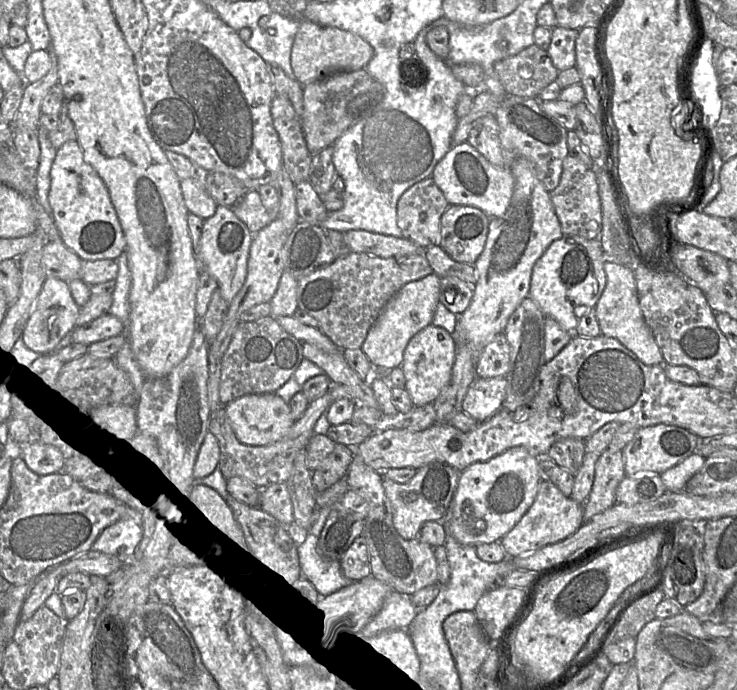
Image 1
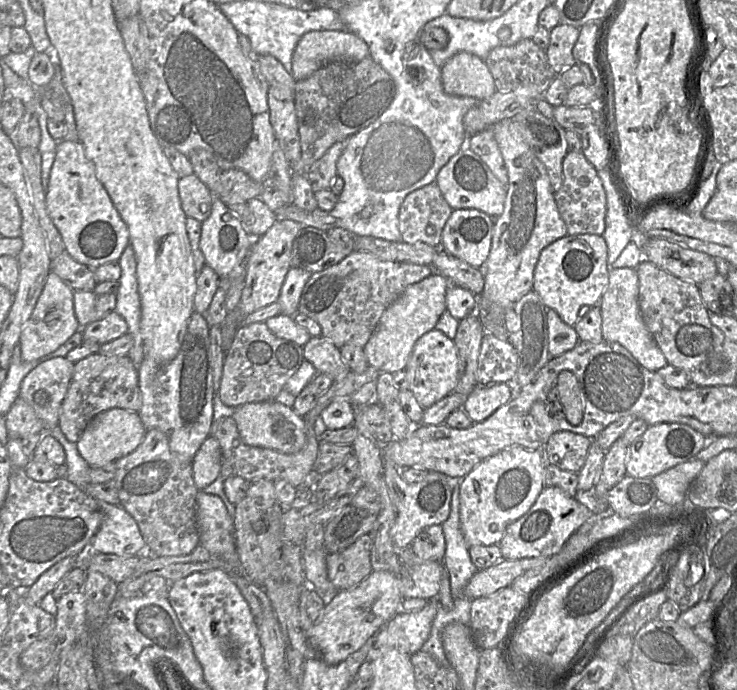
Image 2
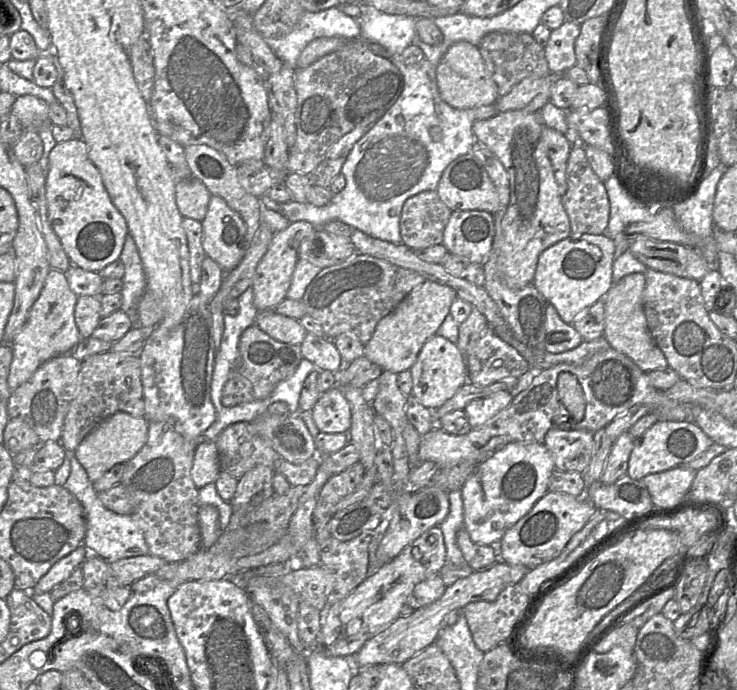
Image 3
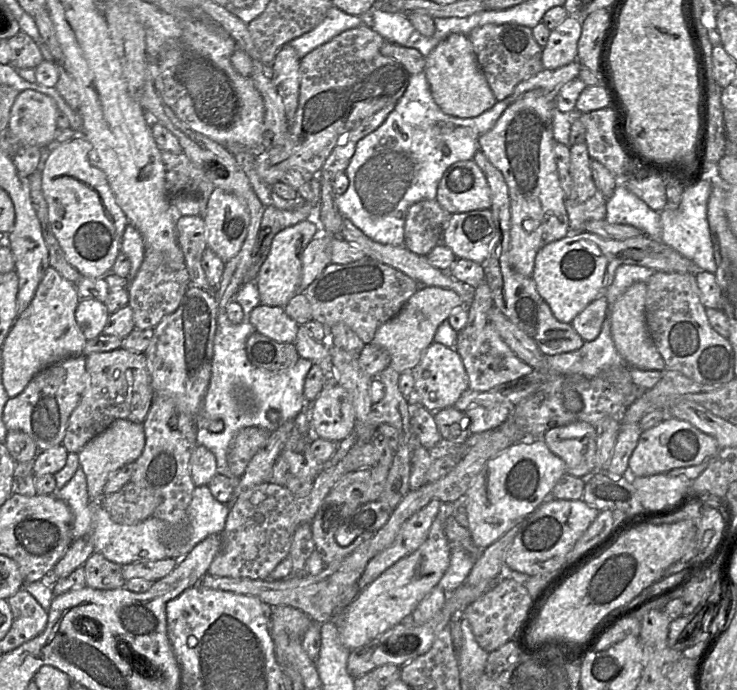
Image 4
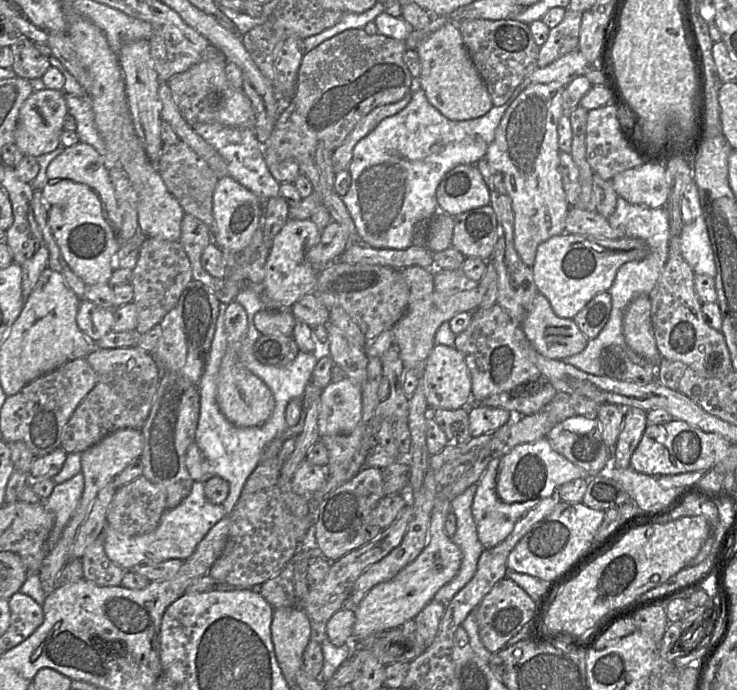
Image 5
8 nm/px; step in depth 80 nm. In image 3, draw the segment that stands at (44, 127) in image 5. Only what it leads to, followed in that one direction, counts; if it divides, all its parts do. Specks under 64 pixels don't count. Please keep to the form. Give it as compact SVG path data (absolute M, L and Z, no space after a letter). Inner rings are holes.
M34 95L18 96L10 113L18 118L23 129L38 130L50 124L49 104Z

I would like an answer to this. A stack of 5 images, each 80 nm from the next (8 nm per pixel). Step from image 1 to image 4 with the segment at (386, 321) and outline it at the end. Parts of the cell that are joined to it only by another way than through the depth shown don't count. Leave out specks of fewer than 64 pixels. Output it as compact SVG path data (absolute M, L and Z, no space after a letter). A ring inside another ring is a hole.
M420 286L395 317L377 329L371 343L388 352L391 359L389 366L394 370L400 374L412 371L419 364L425 350L434 341L438 327L446 319L448 320L454 310L463 306L465 303L453 290L437 286Z

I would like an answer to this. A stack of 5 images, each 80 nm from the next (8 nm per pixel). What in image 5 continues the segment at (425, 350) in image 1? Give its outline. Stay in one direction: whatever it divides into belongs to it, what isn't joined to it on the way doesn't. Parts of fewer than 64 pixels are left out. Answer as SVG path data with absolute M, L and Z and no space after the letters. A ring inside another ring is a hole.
M434 345L424 362L423 379L429 409L455 410L470 404L471 375L455 347Z

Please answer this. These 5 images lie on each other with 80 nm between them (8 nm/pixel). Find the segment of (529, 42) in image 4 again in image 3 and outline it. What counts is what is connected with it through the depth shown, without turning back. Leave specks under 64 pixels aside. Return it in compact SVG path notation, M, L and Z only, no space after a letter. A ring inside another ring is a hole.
M491 32L485 35L478 49L492 79L497 85L499 96L504 96L523 79L542 78L551 72L545 57L545 50L532 34L515 32Z

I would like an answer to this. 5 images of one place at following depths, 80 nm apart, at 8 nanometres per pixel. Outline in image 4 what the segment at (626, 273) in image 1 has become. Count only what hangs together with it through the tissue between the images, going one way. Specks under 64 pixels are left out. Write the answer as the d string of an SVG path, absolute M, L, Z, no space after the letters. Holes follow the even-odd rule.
M647 283L632 284L614 303L610 312L611 334L619 355L629 367L642 370L666 369L665 362L650 336L645 314Z

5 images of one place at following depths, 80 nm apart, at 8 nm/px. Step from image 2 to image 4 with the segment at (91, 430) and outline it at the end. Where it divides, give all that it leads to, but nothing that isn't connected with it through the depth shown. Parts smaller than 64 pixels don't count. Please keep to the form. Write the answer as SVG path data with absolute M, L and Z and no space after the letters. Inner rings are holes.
M125 419L115 420L106 430L89 441L79 452L78 458L83 469L89 497L101 500L103 488L109 476L125 464L135 462L145 446L143 423L134 423Z

